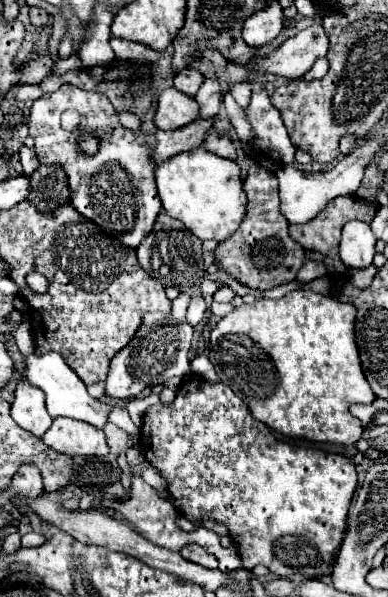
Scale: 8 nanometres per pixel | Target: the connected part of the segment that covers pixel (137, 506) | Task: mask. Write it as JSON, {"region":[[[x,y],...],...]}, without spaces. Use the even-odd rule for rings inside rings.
{"region":[[[121,452],[118,456],[118,464],[122,472],[127,473],[131,477],[131,500],[123,502],[121,506],[115,506],[115,510],[119,510],[131,526],[135,526],[137,532],[141,532],[147,540],[151,540],[153,544],[157,546],[163,546],[163,548],[169,548],[169,550],[175,550],[179,552],[183,546],[187,544],[197,544],[201,548],[205,548],[209,554],[213,554],[217,560],[219,560],[219,570],[223,572],[229,572],[229,570],[235,570],[241,566],[241,558],[237,554],[235,548],[223,548],[221,542],[219,542],[219,536],[213,532],[213,530],[207,530],[207,528],[195,528],[193,532],[183,532],[177,528],[175,520],[177,520],[177,510],[173,508],[173,504],[165,498],[159,496],[159,492],[155,488],[151,488],[149,484],[143,482],[143,478],[134,477],[131,473],[131,469],[127,464],[126,453]]]}

